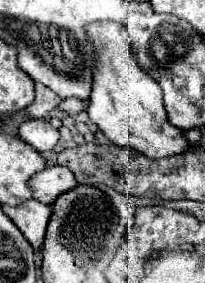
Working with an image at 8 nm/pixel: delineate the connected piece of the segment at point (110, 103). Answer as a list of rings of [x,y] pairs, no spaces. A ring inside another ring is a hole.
[[[103,21],[89,25],[85,31],[97,49],[91,105],[87,109],[89,119],[115,145],[133,147],[151,159],[181,155],[187,149],[187,139],[181,129],[169,125],[161,87],[137,65],[137,57],[133,57],[133,47],[129,45],[129,29],[125,29],[125,25],[117,25],[115,21]]]

